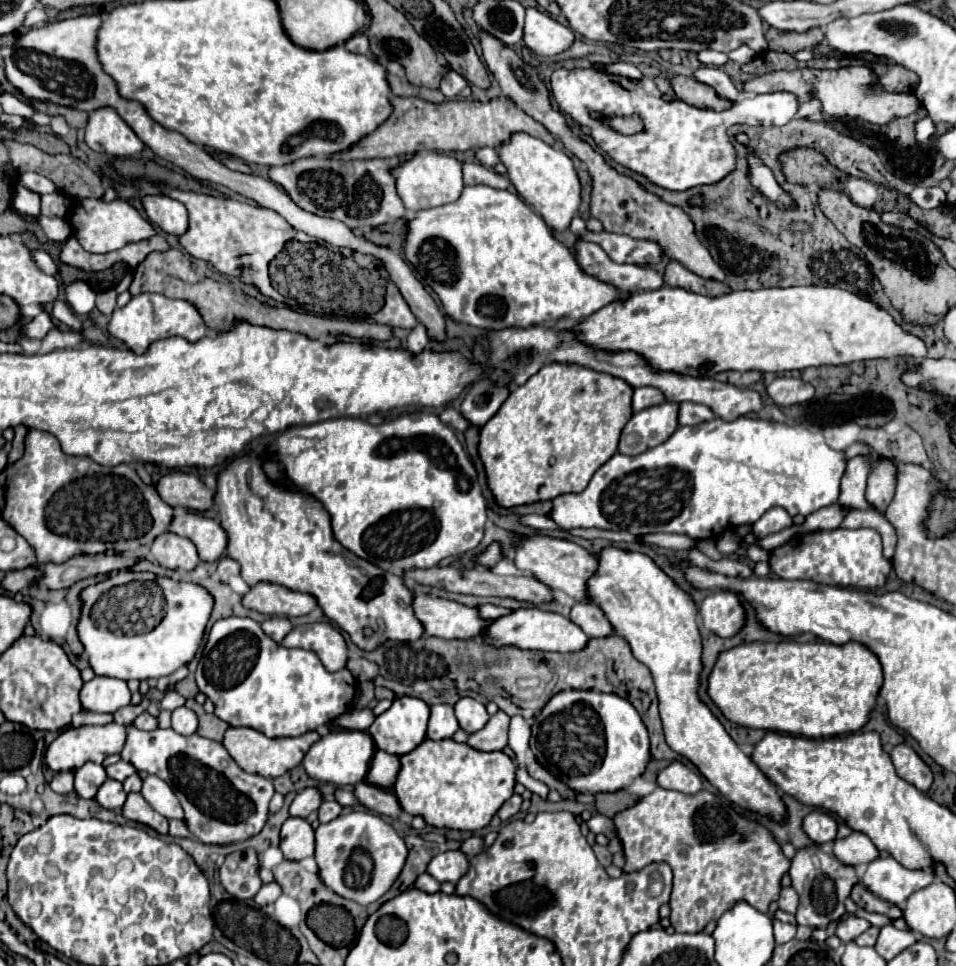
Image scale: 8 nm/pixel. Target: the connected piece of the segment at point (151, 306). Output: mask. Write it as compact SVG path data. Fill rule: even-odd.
M137 294L133 296L123 308L115 308L111 322L109 322L109 334L125 342L133 352L145 354L147 348L163 338L181 336L189 342L197 342L205 336L205 324L199 316L197 308L185 300L171 300L163 294Z

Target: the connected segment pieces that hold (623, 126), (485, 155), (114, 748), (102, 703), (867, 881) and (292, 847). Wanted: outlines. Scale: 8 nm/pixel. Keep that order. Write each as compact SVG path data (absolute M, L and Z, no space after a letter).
M591 112L591 116L595 120L601 120L609 128L613 128L615 132L621 132L621 134L627 134L627 136L643 132L643 122L641 122L639 116L605 116L601 112Z
M479 148L477 150L477 160L487 166L487 168L493 168L495 164L499 164L499 154L495 148Z
M109 722L105 726L81 726L81 728L67 728L63 734L59 734L57 740L53 740L45 752L45 764L55 770L77 770L85 762L101 764L107 756L119 754L125 744L125 726L119 726L115 722Z
M95 676L91 682L83 684L81 704L85 710L93 712L115 712L123 706L129 706L131 692L125 680Z
M881 856L867 866L861 884L889 904L903 904L913 892L929 886L933 880L935 874L931 868L909 870L893 856Z
M287 818L281 828L281 850L287 860L303 860L313 856L315 836L305 818Z

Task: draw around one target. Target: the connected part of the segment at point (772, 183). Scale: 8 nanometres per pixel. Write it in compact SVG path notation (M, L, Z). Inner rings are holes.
M751 152L749 154L749 178L751 178L751 184L765 196L769 198L771 202L775 202L779 208L789 208L789 206L795 206L793 198L777 184L773 172L761 164L761 160Z

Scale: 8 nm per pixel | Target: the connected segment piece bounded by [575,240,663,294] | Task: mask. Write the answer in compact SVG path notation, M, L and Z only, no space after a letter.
M577 240L577 254L581 268L589 274L599 278L601 282L607 282L619 292L633 294L643 290L655 290L663 286L663 278L647 266L635 266L635 264L617 264L609 260L609 256L601 250L601 246L585 240Z

